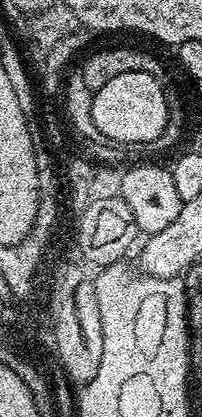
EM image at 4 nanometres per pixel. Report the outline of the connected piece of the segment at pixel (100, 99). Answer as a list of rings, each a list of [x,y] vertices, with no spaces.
[[[125,71],[121,75],[113,75],[109,83],[105,83],[101,88],[94,90],[93,120],[97,125],[101,135],[108,142],[124,141],[127,145],[143,145],[146,141],[155,143],[158,137],[166,129],[168,94],[163,94],[163,85],[160,78],[154,73],[145,71]]]

